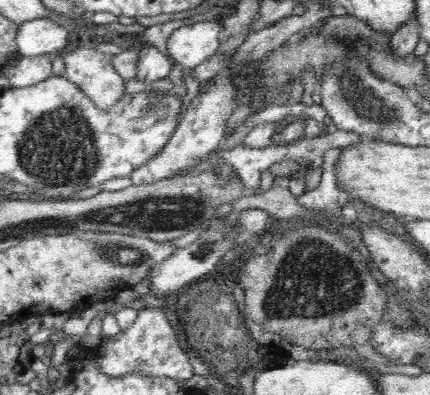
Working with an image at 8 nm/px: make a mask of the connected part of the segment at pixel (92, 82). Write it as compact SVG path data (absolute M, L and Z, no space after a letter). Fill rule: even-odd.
M78 47L66 55L63 76L90 96L101 109L112 107L124 93L124 79L117 73L110 53L98 47Z

